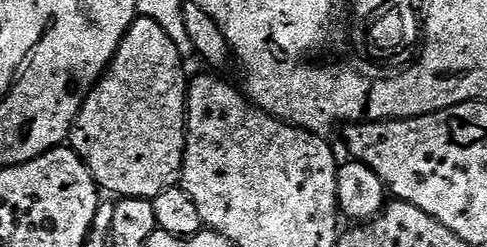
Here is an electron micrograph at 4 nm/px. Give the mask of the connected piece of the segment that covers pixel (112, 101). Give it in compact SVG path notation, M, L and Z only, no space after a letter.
M138 16L121 39L105 75L83 102L69 131L68 143L106 193L114 192L117 198L134 196L152 200L154 196L163 194L163 190L178 187L185 157L187 111L187 75L181 64L184 64L183 57L179 50L175 50L175 42L167 38L167 33L156 22L151 22L151 18Z

